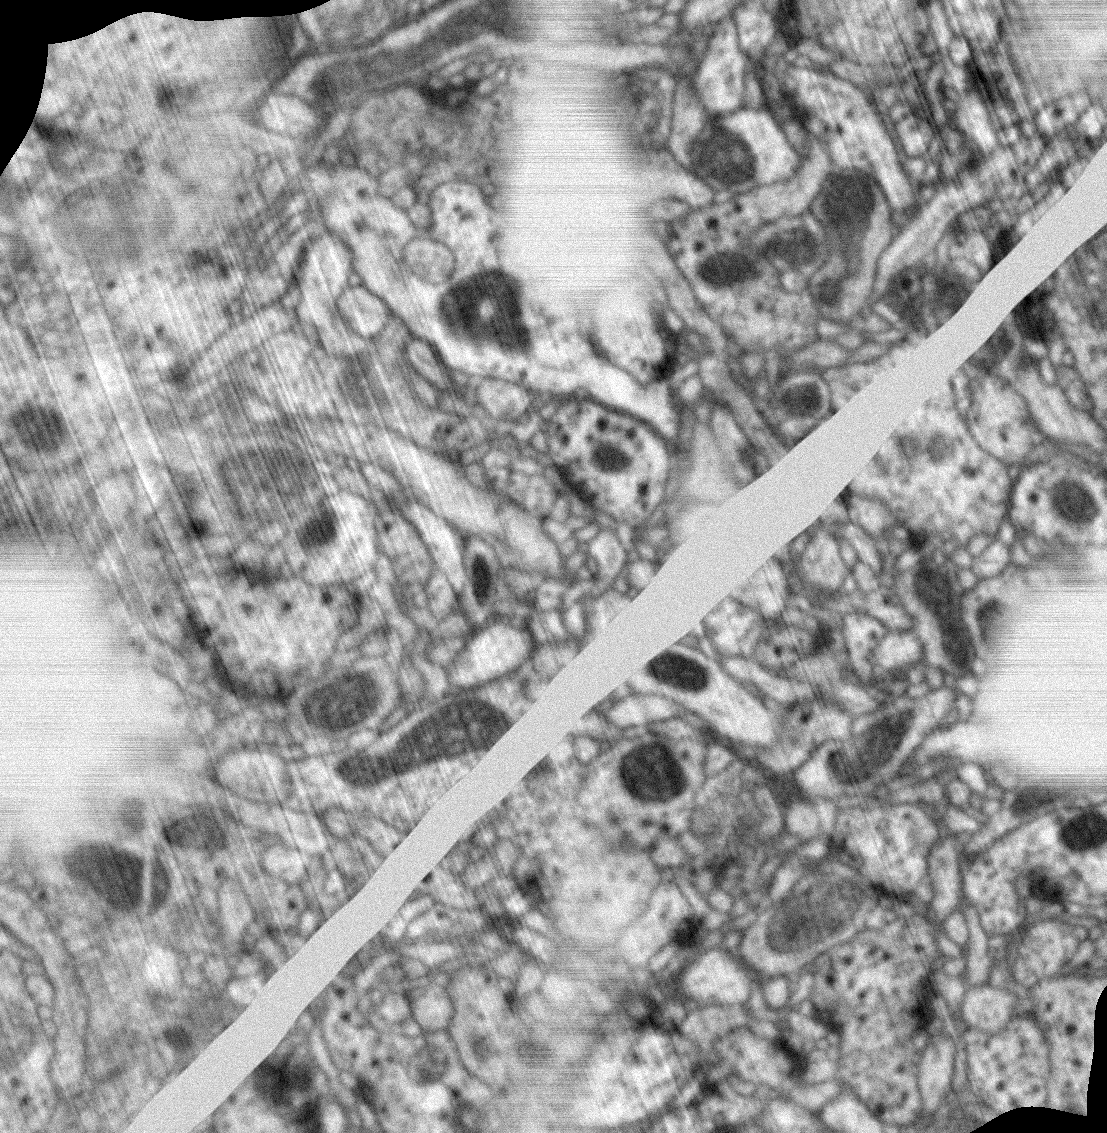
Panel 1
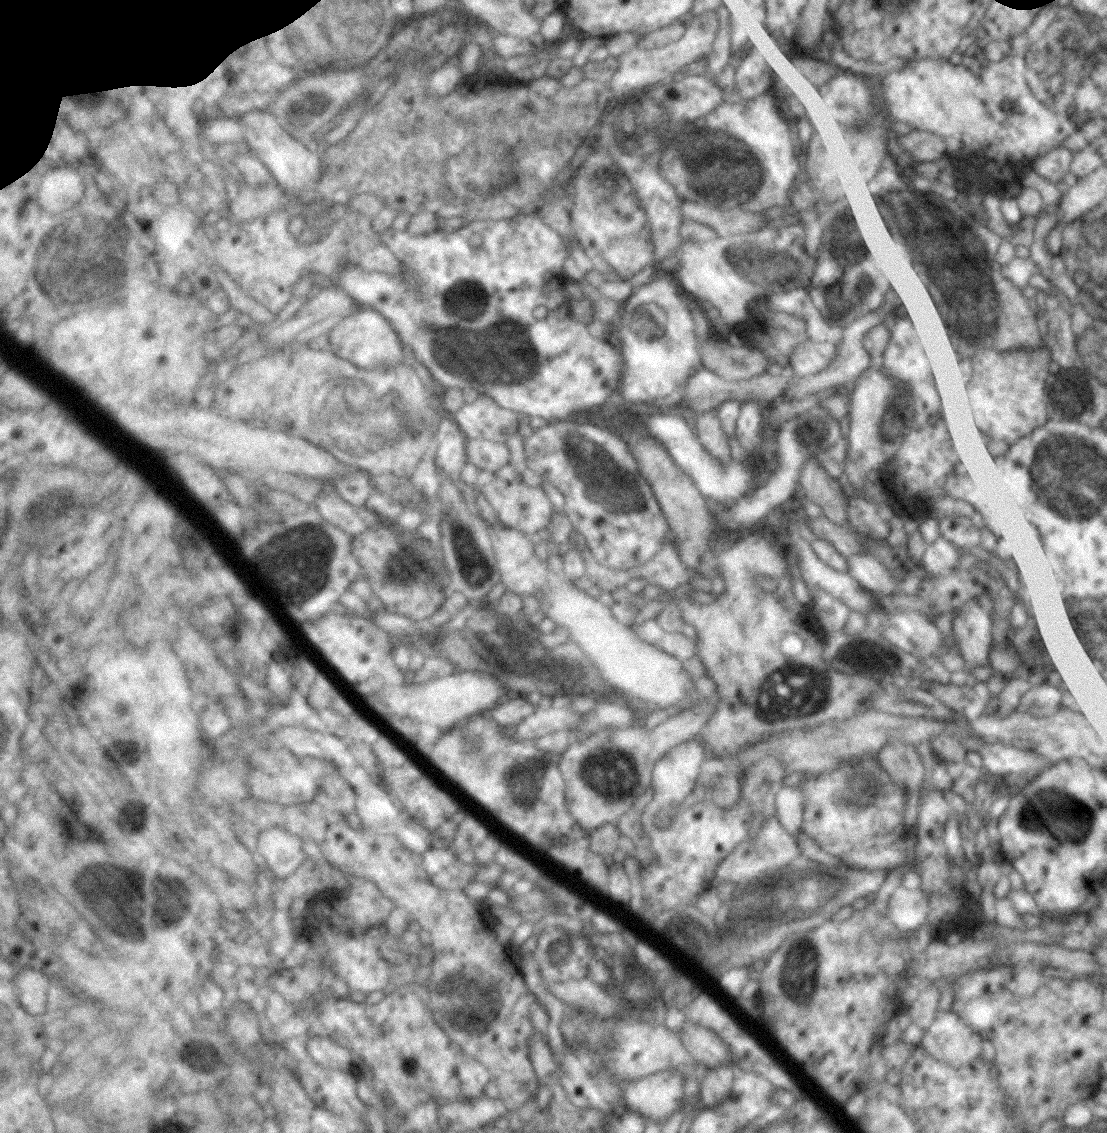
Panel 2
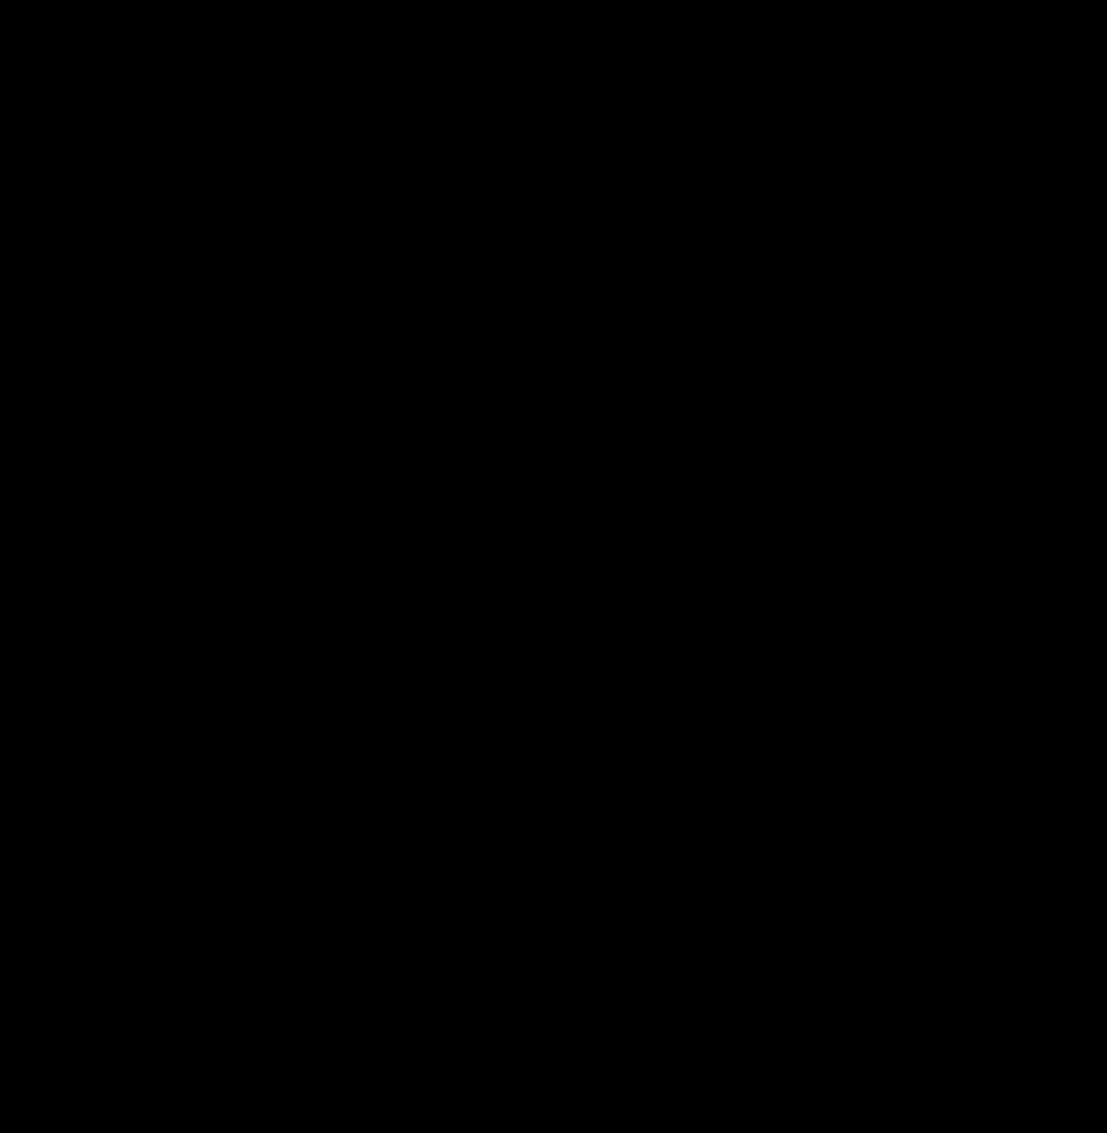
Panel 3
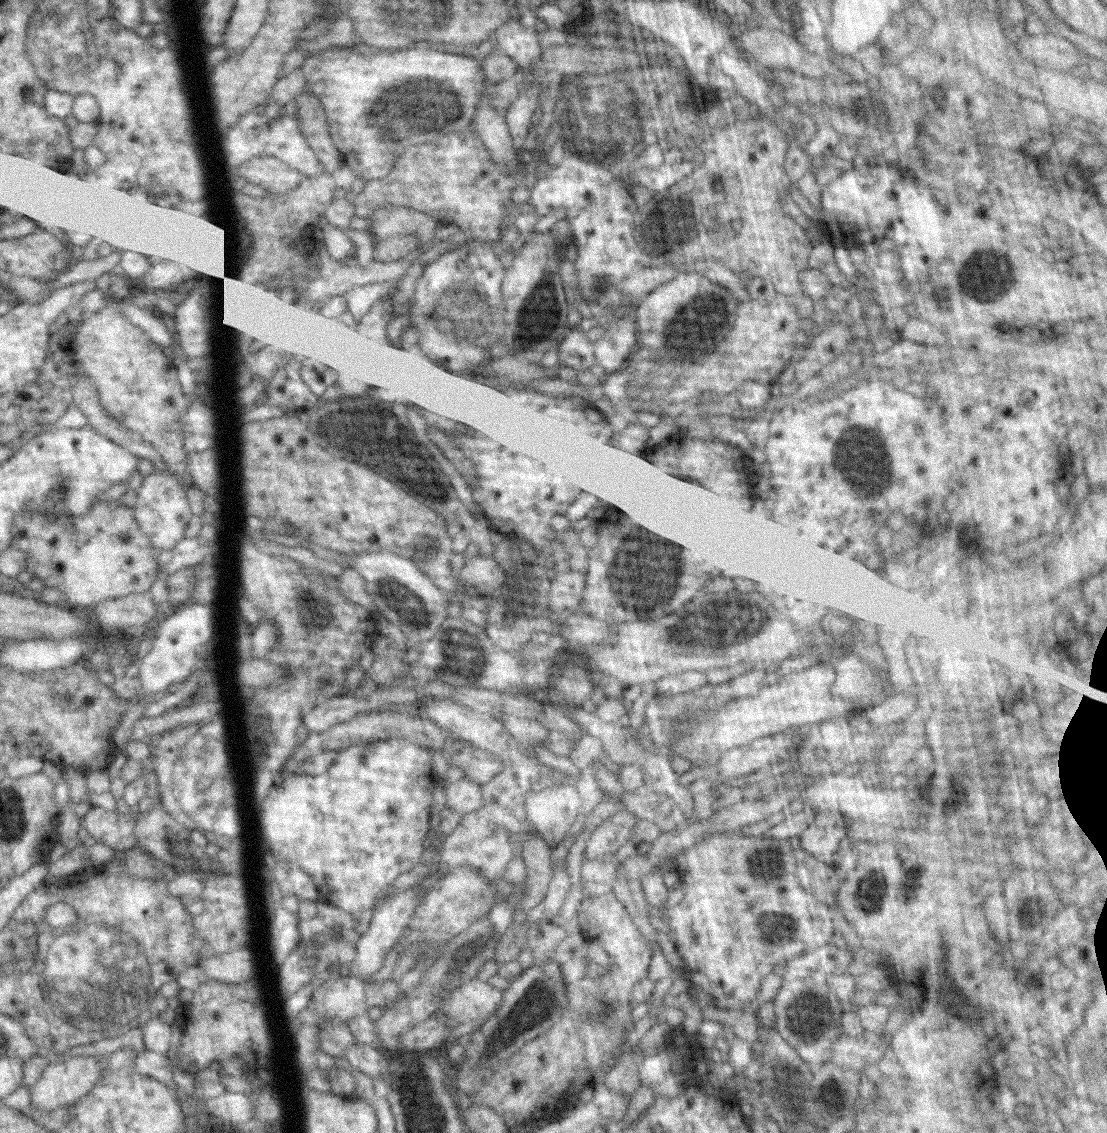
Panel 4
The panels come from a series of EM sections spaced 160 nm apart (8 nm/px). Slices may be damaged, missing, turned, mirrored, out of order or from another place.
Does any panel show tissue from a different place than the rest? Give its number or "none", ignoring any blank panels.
none

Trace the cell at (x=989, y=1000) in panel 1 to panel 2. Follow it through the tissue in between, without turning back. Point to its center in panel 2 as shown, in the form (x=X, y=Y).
(x=947, y=1037)

